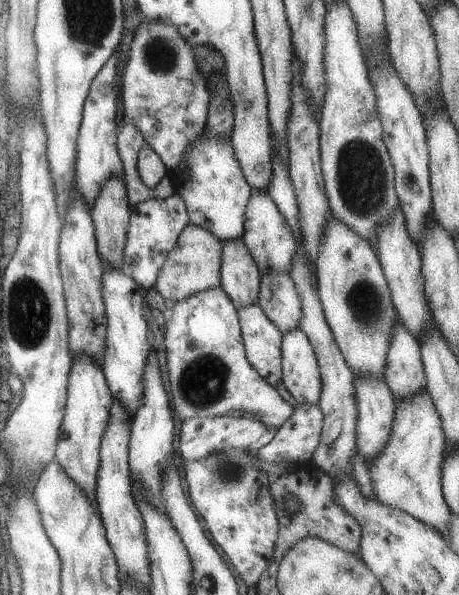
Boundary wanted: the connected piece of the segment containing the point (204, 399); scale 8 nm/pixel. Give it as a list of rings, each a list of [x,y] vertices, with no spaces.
[[[221,286],[177,301],[164,328],[172,404],[181,422],[204,416],[244,417],[277,429],[292,414],[292,406],[246,360],[237,308]]]

